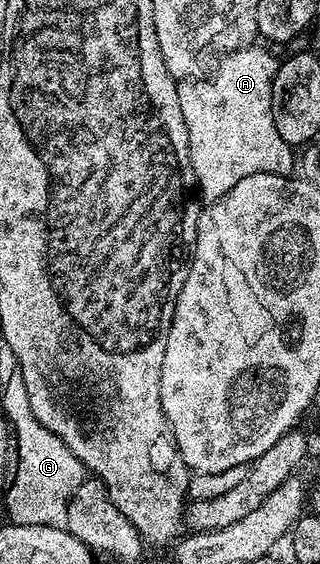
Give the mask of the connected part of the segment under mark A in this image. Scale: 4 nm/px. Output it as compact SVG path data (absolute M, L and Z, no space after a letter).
M261 45L233 50L209 76L179 85L180 112L184 112L184 124L188 128L190 163L203 199L223 198L244 176L295 173L295 151L276 132L272 120L272 84L280 62Z

